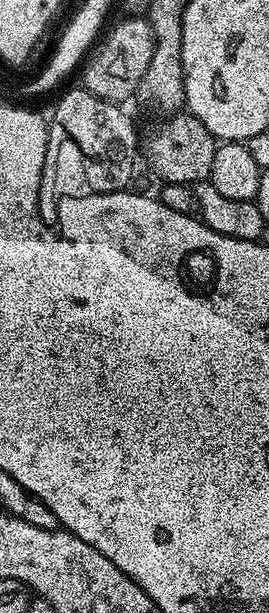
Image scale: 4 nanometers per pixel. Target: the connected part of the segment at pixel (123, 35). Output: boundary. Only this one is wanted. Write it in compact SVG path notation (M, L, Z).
M124 18L121 24L116 24L109 30L105 40L104 38L105 36L95 49L96 56L89 55L83 65L82 86L90 94L108 100L111 104L120 104L128 99L131 101L138 90L138 82L142 82L142 74L146 74L146 66L150 66L152 28L147 19Z

